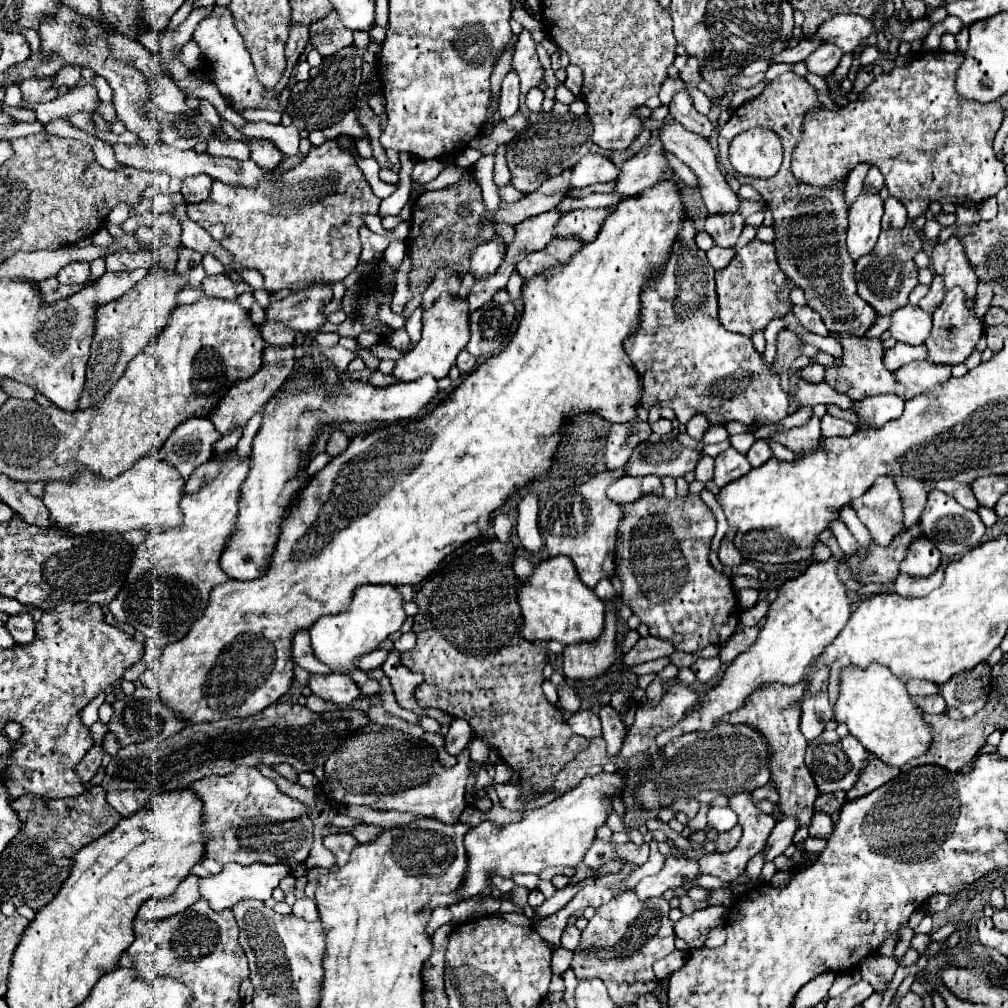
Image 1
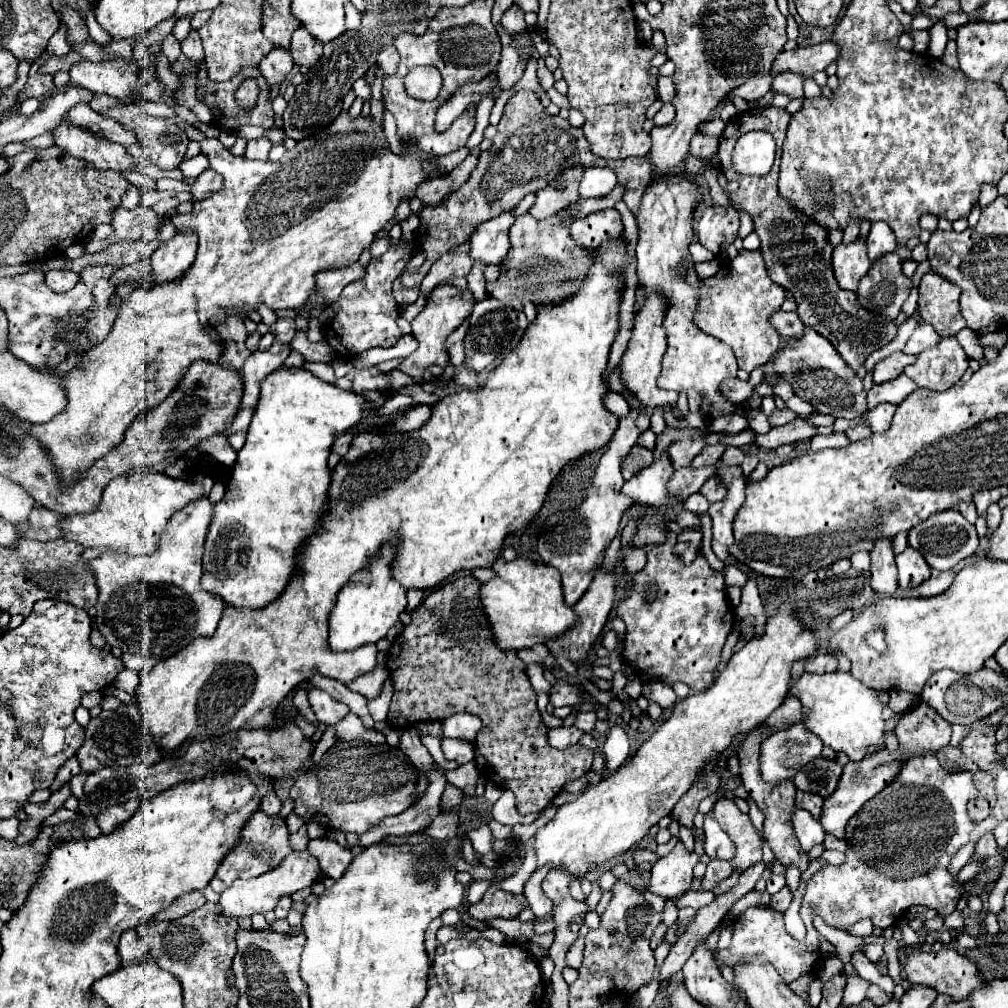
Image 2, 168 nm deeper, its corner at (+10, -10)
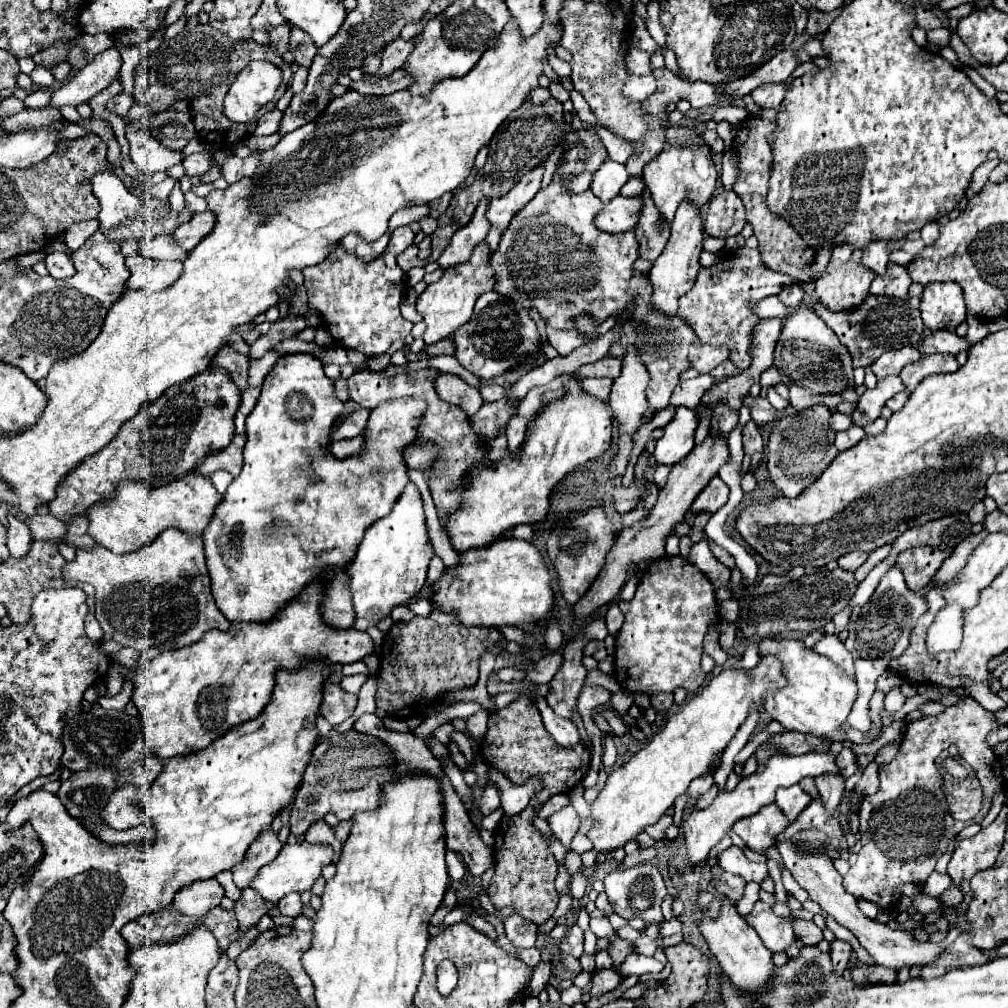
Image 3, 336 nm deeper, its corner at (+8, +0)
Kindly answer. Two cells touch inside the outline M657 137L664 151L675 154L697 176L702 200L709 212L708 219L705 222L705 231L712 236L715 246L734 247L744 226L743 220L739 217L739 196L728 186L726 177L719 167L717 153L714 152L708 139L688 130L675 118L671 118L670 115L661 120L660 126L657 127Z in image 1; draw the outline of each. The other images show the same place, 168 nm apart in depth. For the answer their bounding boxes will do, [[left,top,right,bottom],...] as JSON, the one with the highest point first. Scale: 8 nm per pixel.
[[657,115,739,216],[705,214,743,247]]

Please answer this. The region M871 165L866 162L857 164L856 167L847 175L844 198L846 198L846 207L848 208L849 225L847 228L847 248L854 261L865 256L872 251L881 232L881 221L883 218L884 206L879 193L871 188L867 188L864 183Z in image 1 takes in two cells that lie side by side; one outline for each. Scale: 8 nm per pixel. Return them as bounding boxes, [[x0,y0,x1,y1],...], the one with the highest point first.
[[844,162,871,210],[847,186,883,261]]

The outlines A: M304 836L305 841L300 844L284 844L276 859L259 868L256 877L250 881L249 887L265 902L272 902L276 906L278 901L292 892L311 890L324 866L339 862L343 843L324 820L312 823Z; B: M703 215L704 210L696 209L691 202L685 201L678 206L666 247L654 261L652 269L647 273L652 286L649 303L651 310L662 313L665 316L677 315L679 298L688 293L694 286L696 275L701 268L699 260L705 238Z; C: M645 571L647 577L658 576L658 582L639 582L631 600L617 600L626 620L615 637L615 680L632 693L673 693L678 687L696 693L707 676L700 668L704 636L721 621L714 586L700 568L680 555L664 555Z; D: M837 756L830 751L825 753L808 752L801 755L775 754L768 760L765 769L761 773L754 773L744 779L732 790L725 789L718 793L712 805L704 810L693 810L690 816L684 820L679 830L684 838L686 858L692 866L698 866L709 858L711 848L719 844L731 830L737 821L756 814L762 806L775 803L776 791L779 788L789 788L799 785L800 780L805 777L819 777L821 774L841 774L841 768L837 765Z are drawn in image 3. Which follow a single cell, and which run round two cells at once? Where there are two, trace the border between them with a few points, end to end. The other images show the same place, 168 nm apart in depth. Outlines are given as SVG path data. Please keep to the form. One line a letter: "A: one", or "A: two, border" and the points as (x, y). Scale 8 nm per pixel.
A: two, border (305, 841), (312, 844), (325, 843), (329, 845), (332, 849), (332, 862)
B: one
C: one
D: one

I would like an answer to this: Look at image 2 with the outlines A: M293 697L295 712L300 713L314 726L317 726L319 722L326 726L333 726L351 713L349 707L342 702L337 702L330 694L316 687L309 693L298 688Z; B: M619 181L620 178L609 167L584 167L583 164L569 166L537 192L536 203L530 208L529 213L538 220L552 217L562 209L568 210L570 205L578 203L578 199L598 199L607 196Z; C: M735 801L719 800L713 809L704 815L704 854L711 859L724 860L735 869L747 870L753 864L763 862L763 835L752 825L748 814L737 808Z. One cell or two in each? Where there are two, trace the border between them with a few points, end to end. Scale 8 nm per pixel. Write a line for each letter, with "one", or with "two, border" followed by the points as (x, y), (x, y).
A: two, border (307, 693), (307, 700), (318, 722)
B: two, border (586, 167), (582, 172), (578, 185), (578, 193), (581, 198)
C: two, border (711, 811), (714, 819), (730, 836), (734, 846), (732, 863)

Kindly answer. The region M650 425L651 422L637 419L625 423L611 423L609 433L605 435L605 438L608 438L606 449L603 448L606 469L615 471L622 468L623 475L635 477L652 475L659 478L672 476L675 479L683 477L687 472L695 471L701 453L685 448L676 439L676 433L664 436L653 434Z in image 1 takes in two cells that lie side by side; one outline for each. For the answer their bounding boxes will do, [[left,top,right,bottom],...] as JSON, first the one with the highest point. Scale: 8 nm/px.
[[603,419,652,471],[623,433,701,479]]

